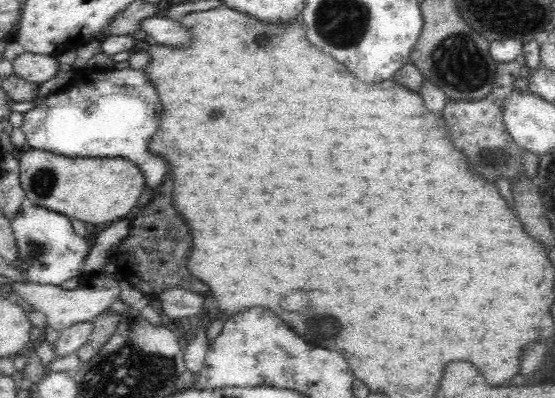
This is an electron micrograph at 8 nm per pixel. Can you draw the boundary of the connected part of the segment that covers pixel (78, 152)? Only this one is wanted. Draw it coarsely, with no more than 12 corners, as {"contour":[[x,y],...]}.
{"contour":[[84,68],[19,127],[30,149],[123,158],[145,190],[162,112],[140,69]]}

